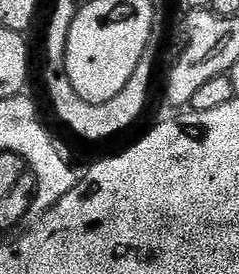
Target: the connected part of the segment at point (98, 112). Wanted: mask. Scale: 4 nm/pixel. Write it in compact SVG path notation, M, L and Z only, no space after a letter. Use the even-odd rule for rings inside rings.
M155 28L151 32L151 40L147 48L143 48L143 60L139 60L139 68L135 68L131 80L127 80L127 88L123 88L121 97L112 98L103 104L84 102L71 88L71 80L65 71L65 54L62 50L43 50L45 60L45 86L49 89L49 102L57 113L57 118L73 134L86 138L89 142L101 142L104 138L113 138L121 134L141 113L149 102L149 85L153 82L153 69L157 66L157 45L161 42L161 30Z

